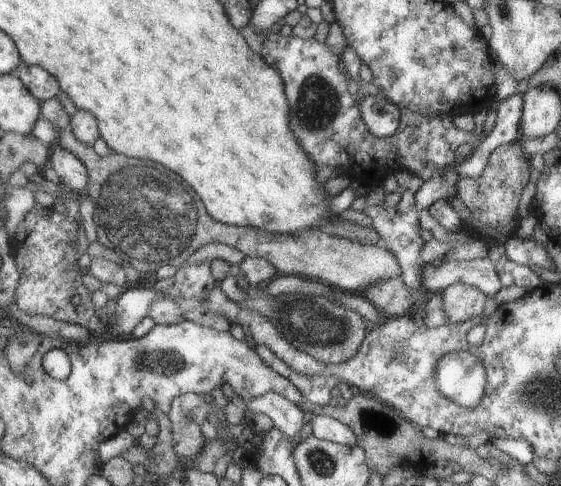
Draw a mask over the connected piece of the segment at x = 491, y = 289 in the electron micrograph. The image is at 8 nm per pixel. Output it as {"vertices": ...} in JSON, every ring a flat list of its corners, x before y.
{"vertices":[[486,256,471,261,446,261,424,263,419,270,421,285,431,294,439,293,454,283,466,283,494,296,501,288,491,260]]}

